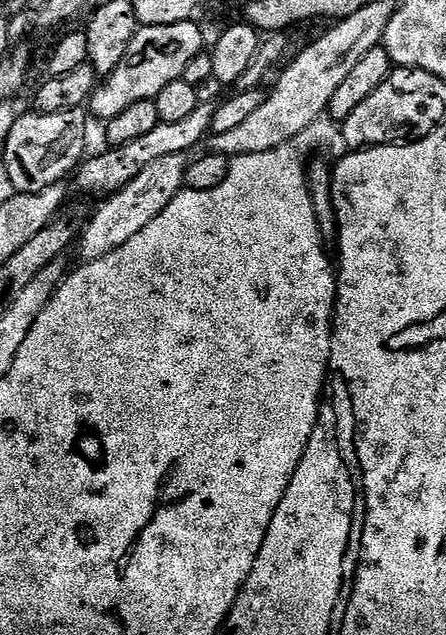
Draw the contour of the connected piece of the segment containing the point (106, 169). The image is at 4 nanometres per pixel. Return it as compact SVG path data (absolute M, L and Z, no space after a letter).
M200 104L197 109L179 123L161 122L147 135L139 135L139 139L131 139L131 143L114 145L106 148L106 153L97 153L86 156L75 170L77 177L77 189L81 193L90 193L96 199L104 198L106 195L118 193L143 167L151 167L155 159L163 159L163 155L188 154L189 149L199 144L205 136L210 136L212 115L214 106L212 104Z

